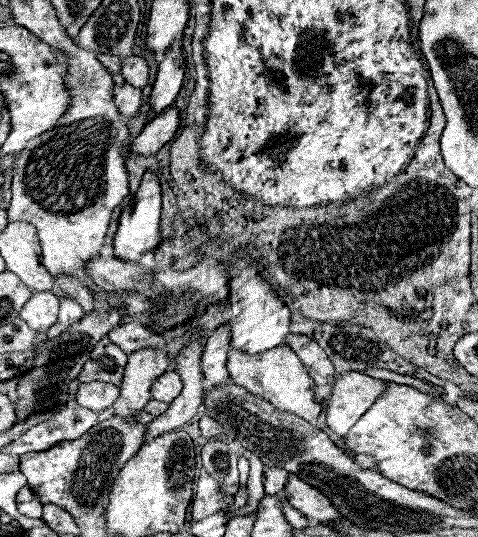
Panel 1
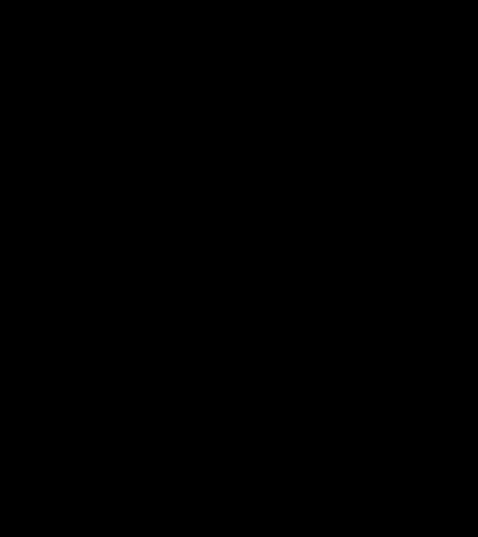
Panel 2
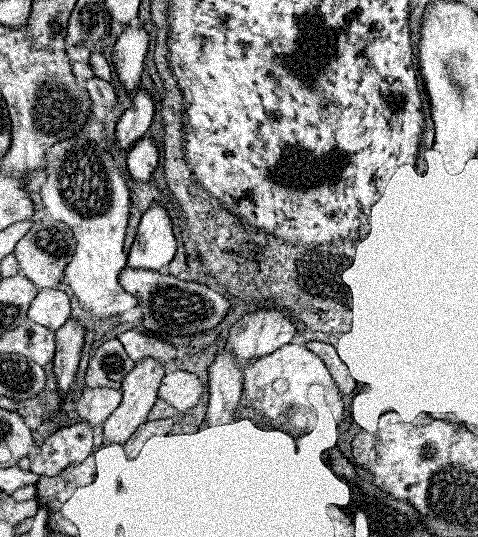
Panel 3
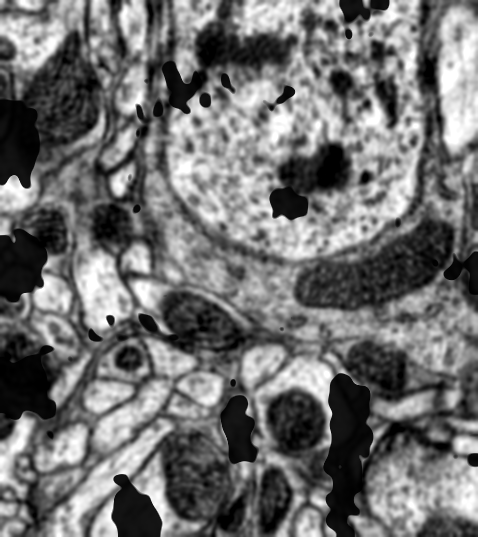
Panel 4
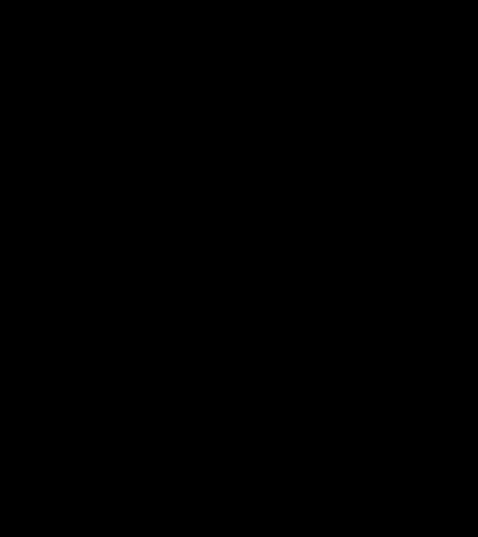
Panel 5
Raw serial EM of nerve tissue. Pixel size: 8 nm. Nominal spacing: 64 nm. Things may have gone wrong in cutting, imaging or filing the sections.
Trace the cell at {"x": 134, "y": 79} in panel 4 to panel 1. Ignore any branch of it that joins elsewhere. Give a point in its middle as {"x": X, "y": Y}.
{"x": 170, "y": 15}

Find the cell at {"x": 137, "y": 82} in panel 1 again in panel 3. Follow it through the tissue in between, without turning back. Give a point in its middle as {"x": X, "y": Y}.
{"x": 100, "y": 66}

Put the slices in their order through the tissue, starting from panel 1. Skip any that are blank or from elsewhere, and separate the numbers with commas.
1, 3, 4

